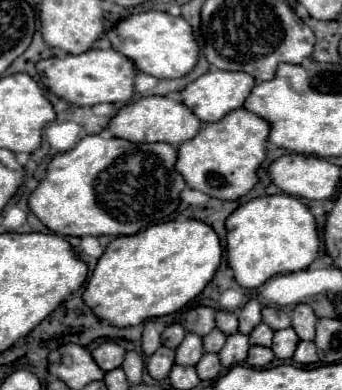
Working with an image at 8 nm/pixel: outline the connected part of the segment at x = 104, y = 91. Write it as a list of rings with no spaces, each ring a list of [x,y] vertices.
[[[87,49],[79,55],[49,57],[37,61],[37,73],[43,85],[57,97],[75,105],[97,103],[127,103],[133,97],[135,65],[115,49]]]

